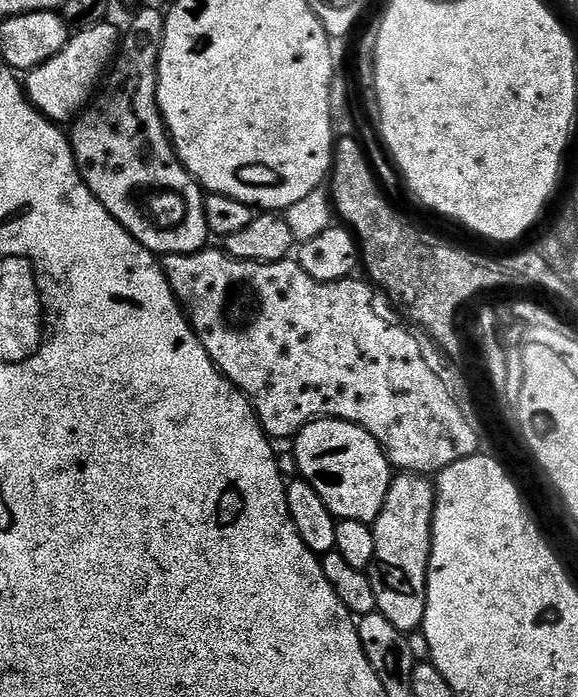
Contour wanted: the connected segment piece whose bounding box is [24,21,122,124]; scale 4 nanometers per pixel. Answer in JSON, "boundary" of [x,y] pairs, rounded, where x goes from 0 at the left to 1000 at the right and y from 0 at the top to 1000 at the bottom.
{"boundary":[[[189,30],[137,42],[119,53],[114,66],[93,83],[83,85],[73,95],[57,98],[47,105],[42,122],[48,142],[85,172],[100,178],[112,176],[111,172],[118,171],[118,174],[123,174],[157,145],[178,106],[185,102],[189,92],[199,85],[199,79],[206,73],[209,56],[209,42],[204,43]]]}

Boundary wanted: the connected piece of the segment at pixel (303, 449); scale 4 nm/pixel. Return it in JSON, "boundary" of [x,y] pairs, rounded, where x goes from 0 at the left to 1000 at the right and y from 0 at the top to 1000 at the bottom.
{"boundary":[[[548,600],[528,608],[509,636],[517,681],[550,703],[550,714],[564,720],[574,739],[583,746],[649,752],[682,681],[663,640],[626,611],[580,600]]]}

